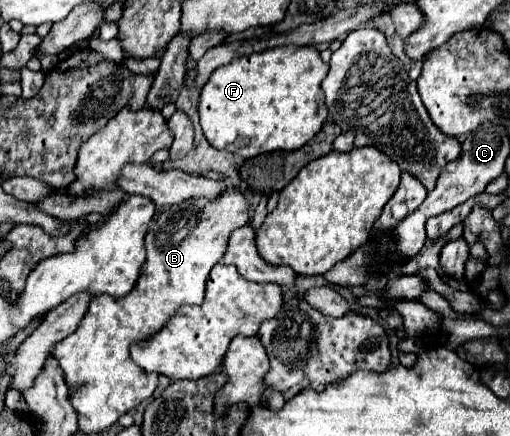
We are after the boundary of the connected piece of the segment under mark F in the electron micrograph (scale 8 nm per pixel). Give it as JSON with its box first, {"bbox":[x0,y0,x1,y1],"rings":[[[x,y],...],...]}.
{"bbox":[199,46,327,158],"rings":[[[277,46],[261,54],[239,56],[229,64],[217,68],[201,90],[199,116],[201,128],[209,144],[217,150],[239,154],[241,158],[255,158],[259,154],[279,150],[299,150],[305,146],[323,126],[327,114],[319,114],[321,82],[327,76],[327,64],[321,60],[315,46]]]}

